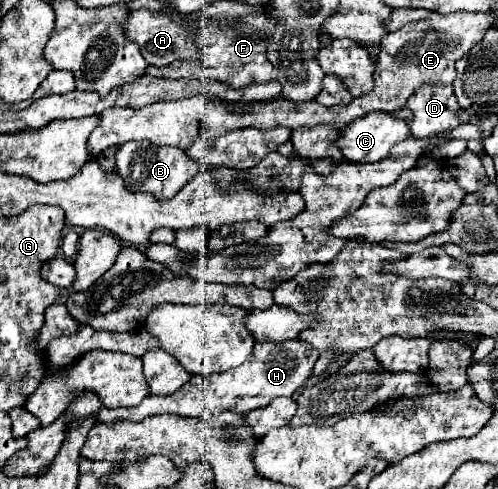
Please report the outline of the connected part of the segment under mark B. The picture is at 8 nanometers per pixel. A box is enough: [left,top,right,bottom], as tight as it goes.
[115,141,199,201]

